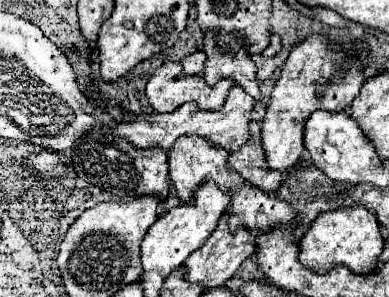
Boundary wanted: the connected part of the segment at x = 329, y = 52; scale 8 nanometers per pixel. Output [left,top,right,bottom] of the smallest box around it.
[262,34,370,170]

